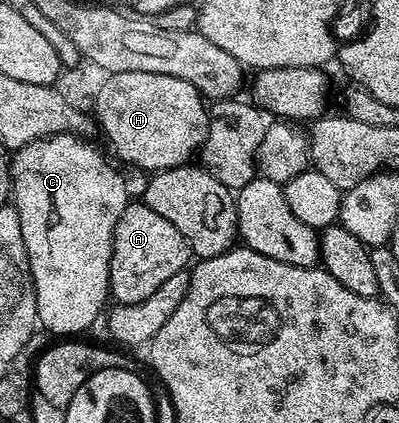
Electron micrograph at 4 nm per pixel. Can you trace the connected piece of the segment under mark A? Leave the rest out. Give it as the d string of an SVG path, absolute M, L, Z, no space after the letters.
M130 201L129 205L125 207L123 216L119 216L119 224L115 224L113 233L113 251L109 261L109 293L112 301L126 306L147 300L147 296L151 296L151 292L155 292L155 288L159 288L159 284L163 284L163 280L171 280L171 276L175 276L175 272L186 269L190 265L189 258L191 259L191 251L187 240L183 240L179 228L175 228L175 224L163 220L163 216L159 216L159 212L147 208L144 201Z

